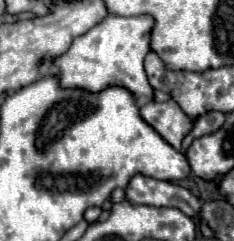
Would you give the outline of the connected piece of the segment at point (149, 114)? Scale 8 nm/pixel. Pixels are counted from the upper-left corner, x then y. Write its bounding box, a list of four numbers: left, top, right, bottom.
[140,100,192,150]

